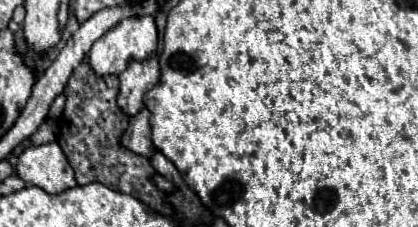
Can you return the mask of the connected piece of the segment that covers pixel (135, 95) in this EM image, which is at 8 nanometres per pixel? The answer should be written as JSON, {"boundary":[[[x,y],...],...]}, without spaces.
{"boundary":[[[152,53],[144,61],[130,59],[128,67],[120,73],[118,105],[124,109],[124,113],[136,115],[144,107],[142,97],[158,83],[158,77],[160,77],[160,69],[158,69],[156,53]]]}

